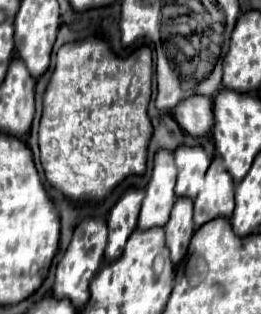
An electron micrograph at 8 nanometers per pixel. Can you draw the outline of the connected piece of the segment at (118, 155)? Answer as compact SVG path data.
M90 38L90 40L82 40L82 42L70 42L64 44L58 54L56 54L56 68L52 72L52 78L48 82L48 88L44 92L44 100L42 100L42 118L40 118L40 160L42 160L42 168L44 168L44 176L48 180L48 184L52 184L56 190L60 190L66 198L70 200L104 200L110 190L114 190L126 176L130 174L142 174L146 170L146 150L148 150L148 140L152 136L152 124L148 118L148 102L150 102L150 84L152 84L152 50L148 46L140 46L136 48L132 54L128 54L126 58L118 56L110 50L110 46L102 40L102 38Z

